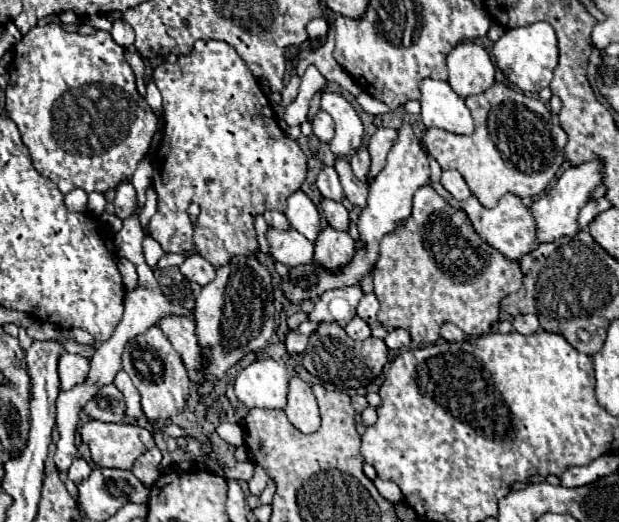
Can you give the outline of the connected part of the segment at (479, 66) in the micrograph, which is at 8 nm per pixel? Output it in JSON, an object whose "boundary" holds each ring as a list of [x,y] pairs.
{"boundary":[[[461,43],[447,55],[449,85],[461,97],[477,95],[495,83],[495,65],[477,43]]]}

